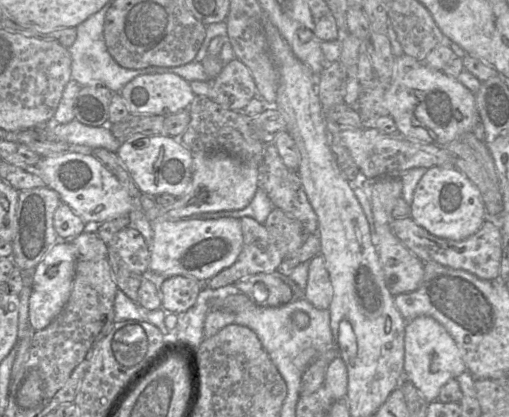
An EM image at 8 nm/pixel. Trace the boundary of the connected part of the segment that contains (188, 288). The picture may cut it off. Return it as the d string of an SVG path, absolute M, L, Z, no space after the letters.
M172 276L163 281L159 292L161 308L167 313L180 314L197 302L203 283L193 278Z

